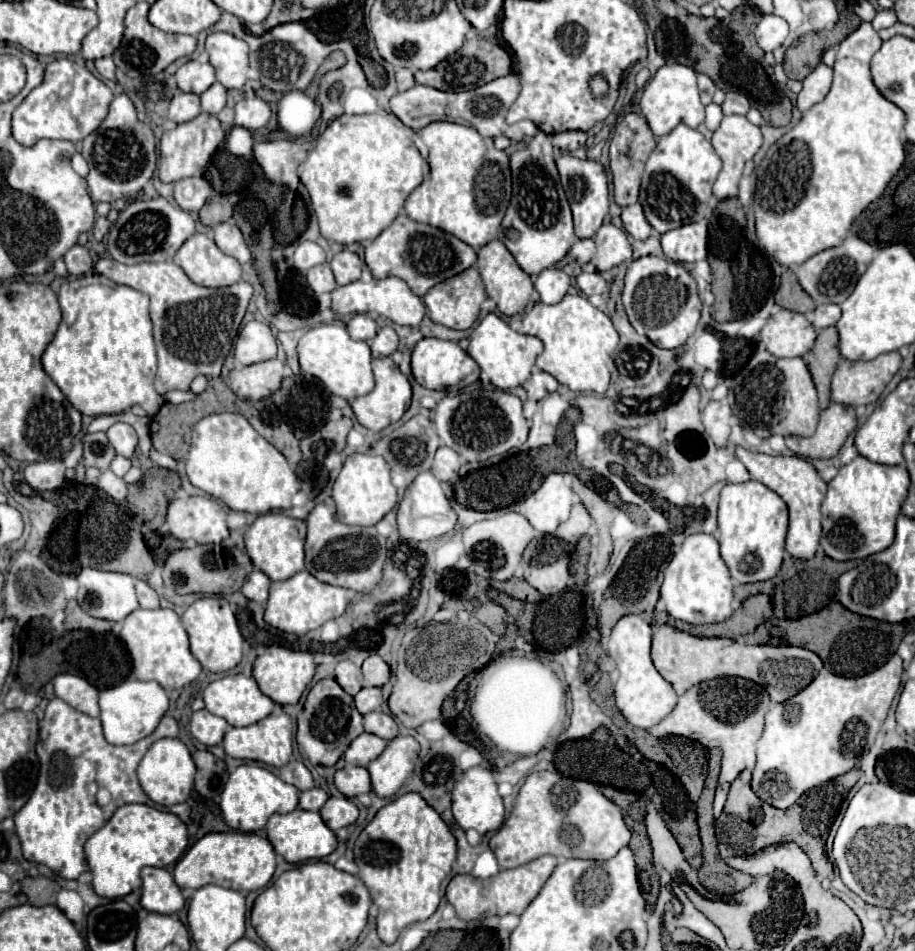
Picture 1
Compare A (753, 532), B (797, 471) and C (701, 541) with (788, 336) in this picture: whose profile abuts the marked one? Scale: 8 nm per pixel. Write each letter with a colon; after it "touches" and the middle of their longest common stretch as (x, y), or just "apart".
A: apart
B: apart
C: apart

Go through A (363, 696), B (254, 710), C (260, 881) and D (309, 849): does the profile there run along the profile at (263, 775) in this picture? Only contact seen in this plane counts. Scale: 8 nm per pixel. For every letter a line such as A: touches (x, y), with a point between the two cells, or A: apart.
A: apart
B: apart
C: touches (247, 832)
D: touches (282, 813)

